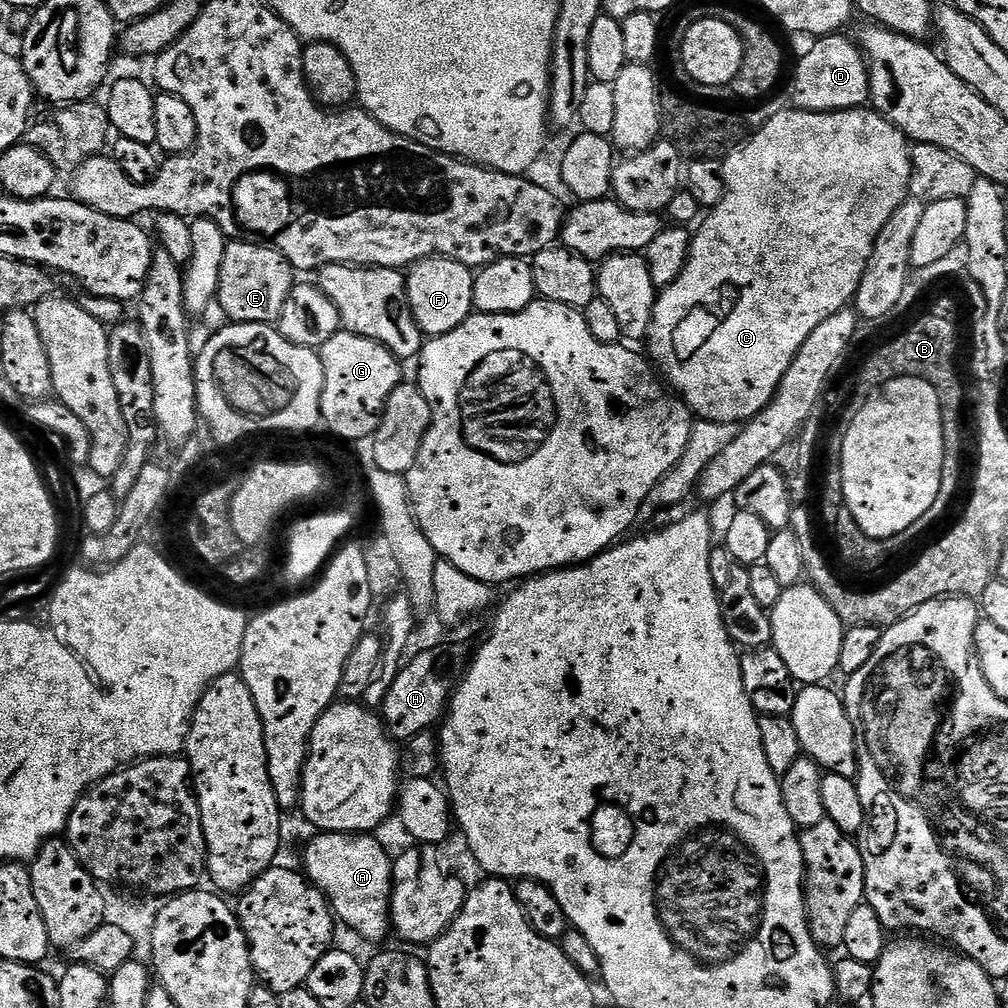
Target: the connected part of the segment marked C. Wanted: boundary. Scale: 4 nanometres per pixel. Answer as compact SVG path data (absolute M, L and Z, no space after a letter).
M868 106L833 112L789 111L770 117L753 136L751 133L723 157L722 202L703 217L704 225L702 220L695 229L692 246L688 249L688 261L684 263L682 274L656 297L654 318L646 341L649 352L647 355L658 369L659 375L674 389L675 395L679 396L697 417L705 420L737 425L739 422L752 420L763 411L776 395L776 387L782 382L786 370L790 370L790 362L794 362L798 350L802 350L802 342L806 342L806 338L810 338L814 329L826 322L830 314L838 314L838 310L849 307L855 301L862 274L874 250L874 242L878 234L882 234L882 226L890 222L890 214L894 214L900 203L910 196L913 170L909 141L904 133L879 112Z

